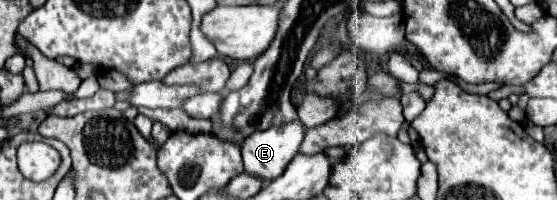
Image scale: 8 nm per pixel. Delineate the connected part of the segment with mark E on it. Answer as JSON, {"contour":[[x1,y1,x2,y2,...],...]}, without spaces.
{"contour":[[300,120,254,132,242,144,244,170,260,176,264,182,278,178,298,154,304,132,306,128]]}

